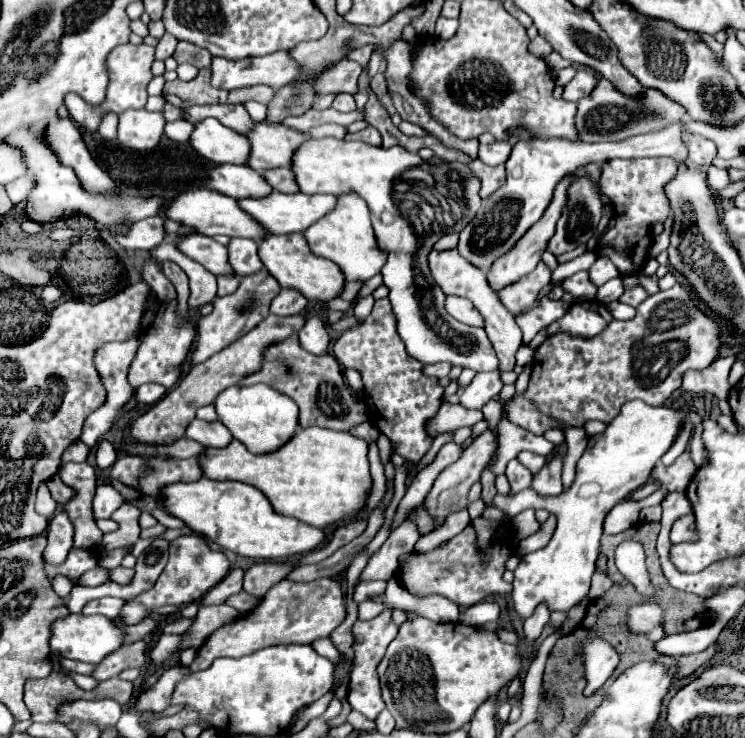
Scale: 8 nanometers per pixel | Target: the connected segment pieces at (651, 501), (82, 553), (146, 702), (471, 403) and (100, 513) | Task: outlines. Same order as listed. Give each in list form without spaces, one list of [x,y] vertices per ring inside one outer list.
[[[658,490],[658,492],[654,492],[652,496],[648,496],[644,500],[632,500],[632,498],[622,500],[620,504],[616,504],[608,512],[608,516],[604,520],[604,534],[620,534],[620,532],[632,528],[638,522],[638,512],[646,506],[660,504],[662,498],[664,498],[664,494]]]
[[[72,548],[72,550],[68,552],[68,558],[66,558],[62,564],[54,566],[54,564],[44,562],[44,572],[46,572],[46,576],[48,576],[50,580],[52,580],[54,576],[62,574],[62,576],[70,578],[70,582],[78,584],[80,576],[82,576],[84,572],[96,568],[96,566],[98,566],[96,550],[90,550],[90,552],[88,552],[88,550],[84,550],[84,548]]]
[[[180,664],[166,670],[148,690],[140,692],[134,708],[138,712],[162,712],[170,704],[170,696],[172,696],[176,682],[180,682],[180,678],[184,678],[184,674],[188,674],[188,672],[190,670]]]
[[[484,372],[484,374],[476,374],[472,384],[460,394],[460,404],[464,408],[482,408],[492,396],[500,394],[502,390],[502,380],[500,380],[500,372]]]
[[[108,482],[98,484],[96,488],[96,498],[94,498],[94,518],[110,518],[112,512],[116,512],[126,500],[122,498],[122,494],[110,486]]]

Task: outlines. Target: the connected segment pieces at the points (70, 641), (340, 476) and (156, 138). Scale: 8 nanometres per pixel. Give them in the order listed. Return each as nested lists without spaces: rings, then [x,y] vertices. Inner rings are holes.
[[[70,614],[60,618],[52,624],[52,638],[50,638],[50,652],[60,652],[62,658],[80,660],[88,664],[100,664],[108,654],[116,652],[124,644],[124,630],[116,626],[110,618],[104,616],[84,616],[84,614]]]
[[[300,428],[288,444],[284,444],[274,454],[252,454],[242,442],[232,440],[226,448],[206,448],[200,454],[204,462],[204,476],[212,480],[238,480],[256,486],[270,500],[272,508],[284,516],[294,516],[316,528],[328,528],[346,518],[358,516],[368,502],[372,492],[372,476],[368,470],[368,442],[352,436],[350,432],[332,432],[326,428]]]
[[[126,110],[119,116],[117,140],[132,150],[152,150],[160,144],[164,136],[164,116],[162,112],[148,110]]]

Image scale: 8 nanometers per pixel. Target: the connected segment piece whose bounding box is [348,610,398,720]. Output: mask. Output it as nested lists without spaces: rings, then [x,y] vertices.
[[[384,610],[382,614],[378,614],[372,620],[356,620],[356,624],[354,624],[356,658],[354,658],[354,670],[352,670],[352,680],[350,680],[350,688],[348,688],[348,702],[350,702],[352,710],[360,710],[368,720],[374,720],[380,714],[380,710],[384,710],[376,666],[384,658],[388,644],[398,634],[398,626],[394,626],[390,622],[390,614],[392,614],[392,610]]]

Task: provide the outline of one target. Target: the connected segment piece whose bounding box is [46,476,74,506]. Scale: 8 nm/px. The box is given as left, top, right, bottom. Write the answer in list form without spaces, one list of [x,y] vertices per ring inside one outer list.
[[[54,476],[54,478],[50,478],[48,482],[46,482],[46,486],[50,488],[50,492],[52,492],[52,496],[58,500],[58,504],[60,506],[64,506],[66,502],[70,502],[74,496],[74,490],[70,488],[70,486],[66,486],[58,476]]]

